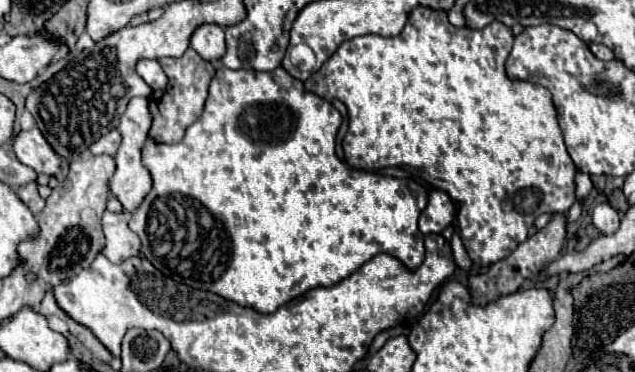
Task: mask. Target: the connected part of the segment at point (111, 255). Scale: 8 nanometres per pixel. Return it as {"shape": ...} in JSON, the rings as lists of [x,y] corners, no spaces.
{"shape":[[[106,211],[102,217],[102,227],[106,235],[106,249],[102,251],[112,263],[122,263],[140,253],[138,235],[128,227],[130,213],[110,213]]]}

